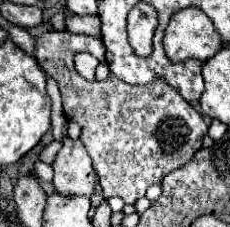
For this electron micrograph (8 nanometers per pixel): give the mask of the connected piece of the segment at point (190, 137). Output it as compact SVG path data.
M51 31L37 37L35 57L45 73L57 79L63 111L69 121L75 121L81 131L81 141L93 159L93 167L99 175L103 187L103 197L121 197L125 203L135 203L145 195L147 187L161 183L161 179L183 167L199 149L205 135L203 125L193 125L185 119L173 135L161 135L157 129L161 121L157 117L201 117L177 91L171 91L161 81L149 85L127 85L121 83L113 73L107 81L87 81L75 71L74 56L77 52L87 51L105 61L105 47L101 36Z

